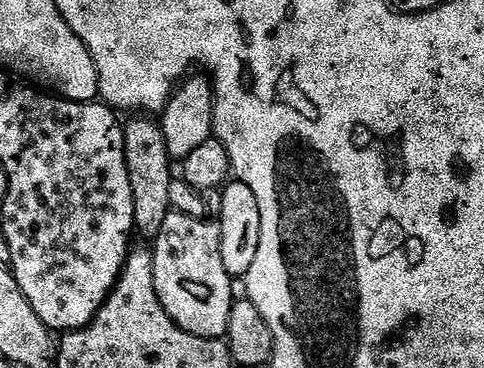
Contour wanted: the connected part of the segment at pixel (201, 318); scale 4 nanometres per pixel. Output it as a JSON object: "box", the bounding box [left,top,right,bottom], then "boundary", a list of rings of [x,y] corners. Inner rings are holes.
{"box":[153,211,233,339],"boundary":[[[172,211],[169,217],[165,217],[165,225],[153,241],[153,254],[155,288],[165,313],[169,313],[169,317],[178,327],[185,329],[185,333],[193,333],[206,339],[223,339],[227,334],[233,302],[233,294],[231,295],[233,277],[225,269],[225,261],[221,261],[221,229],[218,222],[210,218],[198,219],[183,215],[180,211]]]}

